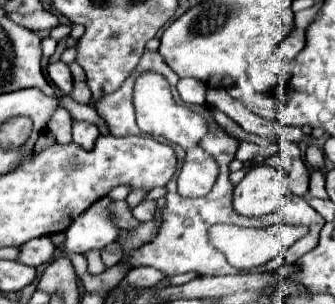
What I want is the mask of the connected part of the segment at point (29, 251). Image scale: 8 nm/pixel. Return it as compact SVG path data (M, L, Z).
M43 236L43 238L33 238L31 242L19 246L17 262L27 266L39 266L51 262L53 256L55 256L55 246L49 236Z

